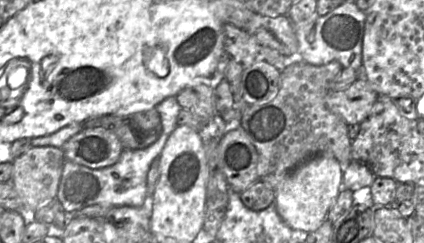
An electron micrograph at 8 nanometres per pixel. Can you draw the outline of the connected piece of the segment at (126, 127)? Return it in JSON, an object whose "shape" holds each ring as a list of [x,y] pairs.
{"shape":[[[156,108],[126,116],[104,115],[82,123],[84,128],[105,128],[119,138],[124,149],[144,149],[157,141],[162,124]]]}

